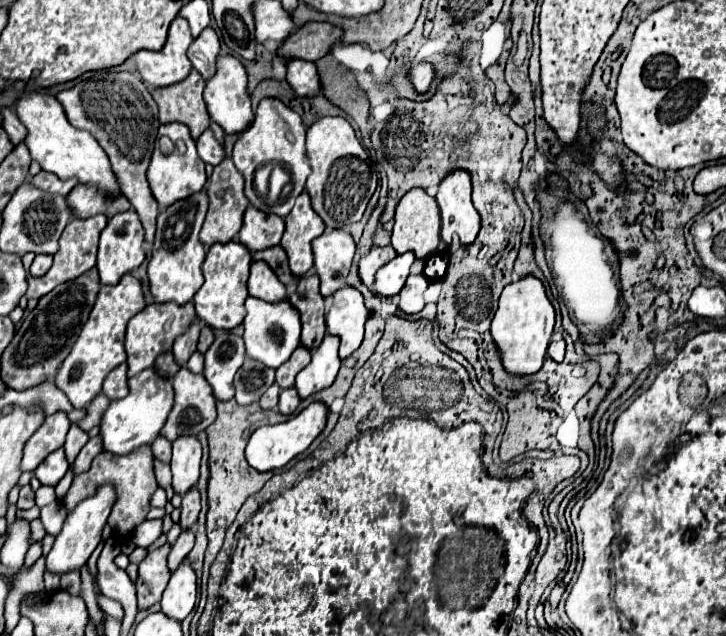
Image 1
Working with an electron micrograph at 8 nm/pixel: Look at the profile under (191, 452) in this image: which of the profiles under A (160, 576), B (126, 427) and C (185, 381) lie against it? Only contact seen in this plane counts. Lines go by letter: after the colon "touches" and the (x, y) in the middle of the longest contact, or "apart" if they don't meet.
A: apart
B: apart
C: touches (183, 436)

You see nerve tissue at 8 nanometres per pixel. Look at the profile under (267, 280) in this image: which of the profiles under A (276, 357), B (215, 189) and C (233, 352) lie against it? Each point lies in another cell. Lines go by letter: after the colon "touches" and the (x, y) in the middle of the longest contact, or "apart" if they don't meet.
A: touches (266, 301)
B: apart
C: apart

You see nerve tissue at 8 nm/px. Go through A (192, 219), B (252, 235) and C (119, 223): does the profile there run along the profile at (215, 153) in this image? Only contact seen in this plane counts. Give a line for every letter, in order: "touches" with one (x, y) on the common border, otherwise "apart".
A: apart
B: apart
C: apart

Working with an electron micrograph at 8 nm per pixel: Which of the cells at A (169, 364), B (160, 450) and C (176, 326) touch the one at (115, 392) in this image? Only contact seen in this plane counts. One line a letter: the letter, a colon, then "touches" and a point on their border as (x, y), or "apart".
A: apart
B: apart
C: touches (127, 370)

